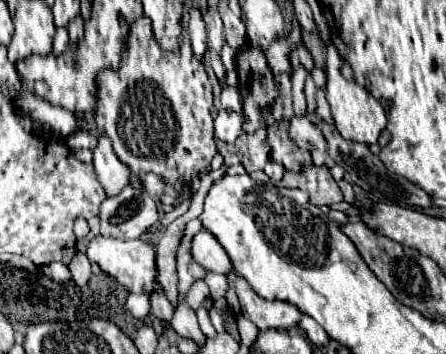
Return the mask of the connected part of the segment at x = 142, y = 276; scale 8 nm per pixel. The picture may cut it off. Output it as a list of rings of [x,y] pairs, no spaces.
[[[96,236],[88,244],[88,260],[96,262],[106,274],[114,276],[128,292],[132,294],[164,294],[158,282],[158,268],[156,268],[156,252],[154,246],[142,238],[136,240],[118,240],[118,238],[104,238]]]

